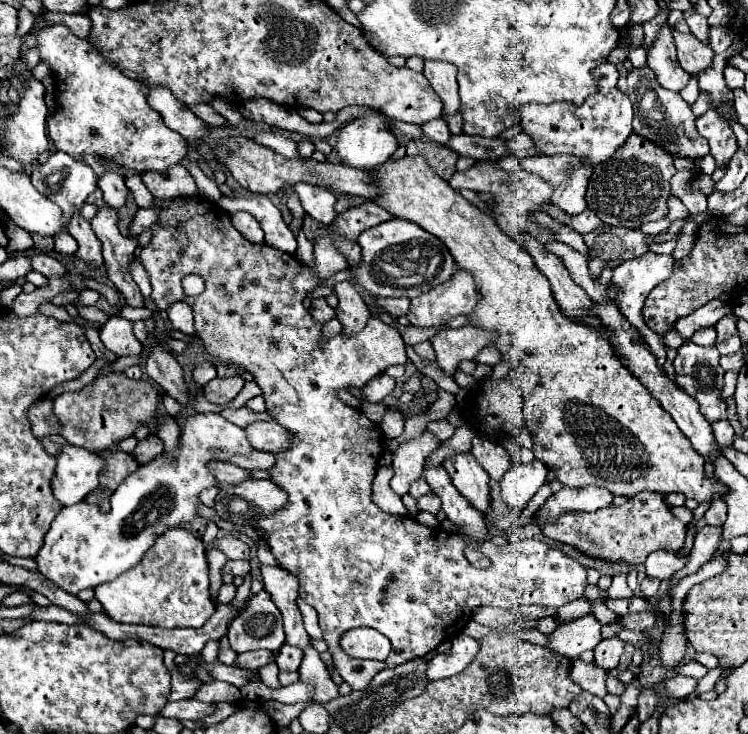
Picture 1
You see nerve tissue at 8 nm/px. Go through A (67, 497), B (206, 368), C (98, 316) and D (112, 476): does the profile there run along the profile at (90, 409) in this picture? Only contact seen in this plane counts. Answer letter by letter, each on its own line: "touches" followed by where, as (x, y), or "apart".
A: touches (84, 447)
B: apart
C: apart
D: touches (106, 449)

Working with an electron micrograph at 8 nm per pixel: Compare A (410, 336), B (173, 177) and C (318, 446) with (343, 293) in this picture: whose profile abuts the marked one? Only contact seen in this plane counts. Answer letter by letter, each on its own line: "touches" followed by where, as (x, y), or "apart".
A: apart
B: apart
C: touches (357, 330)

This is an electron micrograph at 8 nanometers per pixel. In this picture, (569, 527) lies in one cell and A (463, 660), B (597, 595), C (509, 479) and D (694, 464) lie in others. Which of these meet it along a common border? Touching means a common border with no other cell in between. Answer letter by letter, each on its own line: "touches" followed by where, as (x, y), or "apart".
A: apart
B: apart
C: apart
D: touches (647, 490)

